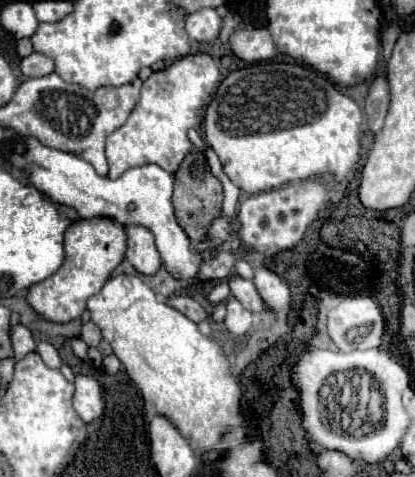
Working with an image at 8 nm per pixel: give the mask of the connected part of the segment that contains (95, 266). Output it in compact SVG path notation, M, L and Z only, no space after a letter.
M108 218L80 220L64 232L64 262L50 278L26 290L26 302L44 320L66 324L80 318L86 310L86 300L100 292L112 270L124 258L124 226Z

